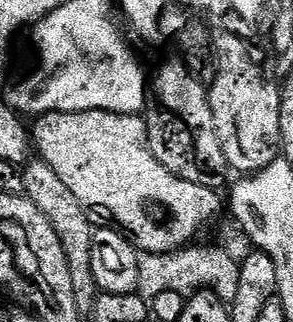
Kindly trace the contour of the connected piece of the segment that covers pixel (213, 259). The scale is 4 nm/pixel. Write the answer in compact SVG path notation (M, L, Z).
M190 245L171 251L169 254L140 251L137 257L137 294L146 300L153 301L162 294L178 294L188 299L200 290L209 290L215 292L219 299L230 305L238 293L240 264L231 259L221 246L214 245L214 247L206 248L196 246Z

